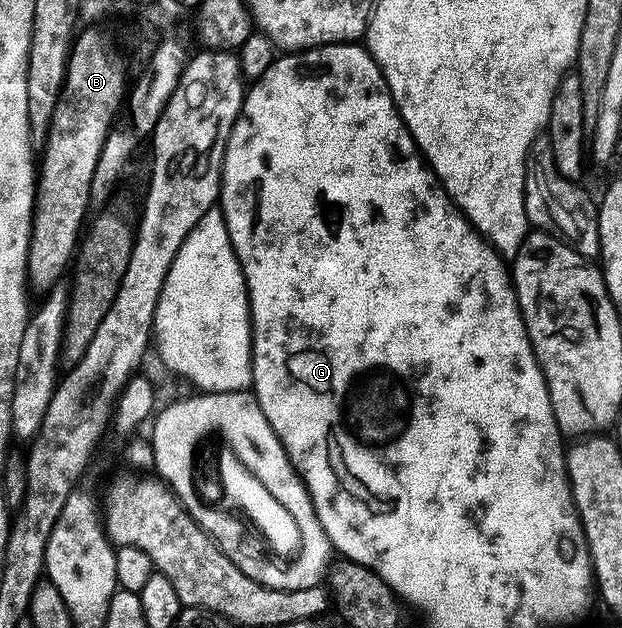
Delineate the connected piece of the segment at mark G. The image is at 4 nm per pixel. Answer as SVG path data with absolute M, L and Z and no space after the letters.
M362 43L326 44L320 48L308 48L305 52L280 55L269 66L269 70L265 70L265 74L261 74L258 80L246 89L243 109L239 111L233 130L229 134L227 153L223 156L221 214L227 223L235 256L243 267L243 279L247 282L253 341L253 400L259 405L260 412L265 414L269 426L273 426L277 438L283 444L283 449L287 451L287 457L295 467L295 473L307 488L307 495L315 507L319 525L330 540L332 549L340 557L373 569L391 587L396 597L404 601L407 599L416 609L423 604L435 604L435 608L443 608L443 604L459 604L459 612L463 612L463 604L519 604L519 608L527 608L527 604L575 604L582 609L586 605L587 587L592 587L593 584L591 553L587 551L583 526L579 522L579 515L571 498L565 448L564 445L559 445L561 439L559 424L551 409L543 371L535 361L535 351L531 348L527 324L523 320L523 313L519 310L519 301L515 298L508 265L506 268L503 265L506 263L499 254L468 224L466 217L452 204L451 197L425 163L415 139L411 137L411 131L403 125L383 72Z

